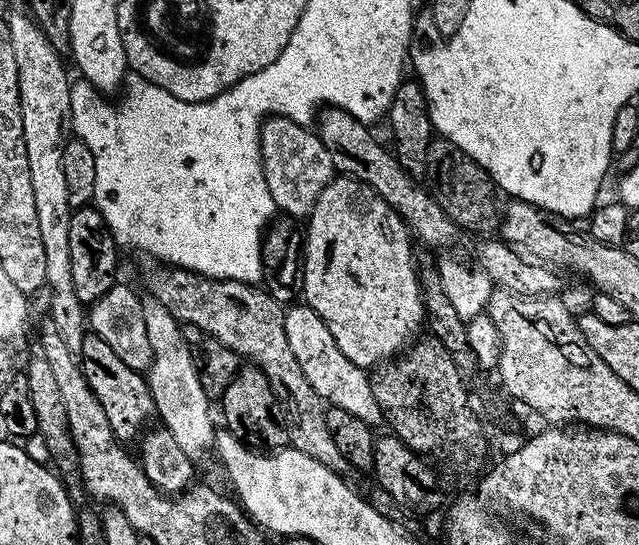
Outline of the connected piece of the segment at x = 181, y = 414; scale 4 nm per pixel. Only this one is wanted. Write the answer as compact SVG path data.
M144 296L141 306L152 351L152 363L147 371L147 380L152 392L154 412L158 419L160 417L160 424L171 431L175 443L186 452L187 457L199 463L205 451L210 452L216 444L217 429L213 427L213 421L209 417L210 398L199 383L190 348L183 339L181 323L177 322L169 310L154 297Z

